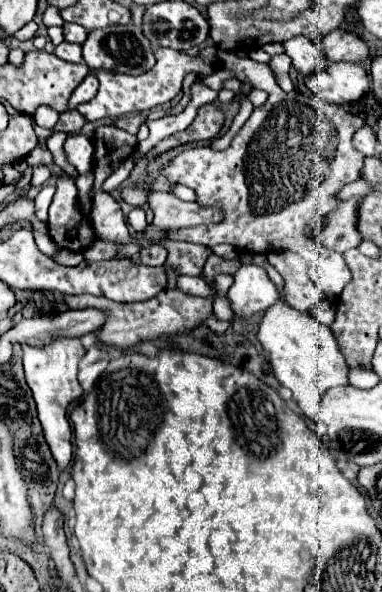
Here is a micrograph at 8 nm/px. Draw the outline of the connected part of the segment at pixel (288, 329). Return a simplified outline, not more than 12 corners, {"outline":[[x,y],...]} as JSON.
{"outline":[[280,298],[260,320],[258,342],[278,382],[310,416],[328,388],[348,384],[332,330]]}

